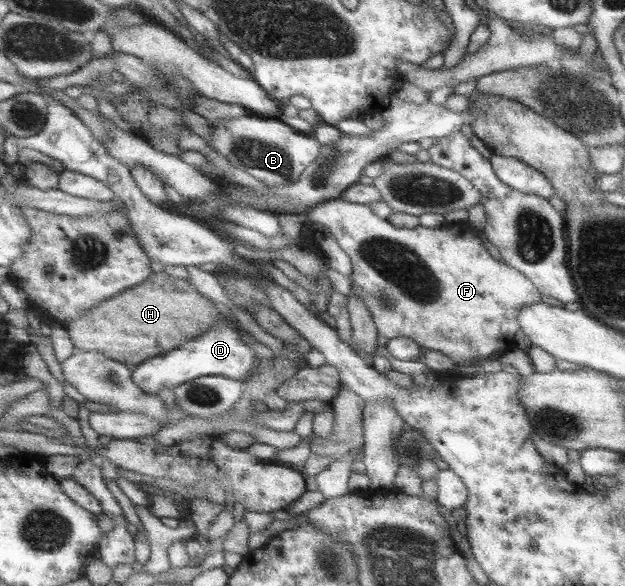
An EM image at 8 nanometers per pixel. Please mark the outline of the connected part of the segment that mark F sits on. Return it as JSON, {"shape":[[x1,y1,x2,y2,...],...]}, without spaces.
{"shape":[[342,198,324,201,324,203,316,205,316,207,310,208,307,211,313,217,314,223,324,224,332,232,336,240,338,240,340,247,352,257,352,279,354,280,356,292,358,292,358,296,362,296,366,308,369,308,370,312,372,312,379,334,386,339,400,338,400,336,412,338,412,340,415,340,423,348,441,352,456,364,464,364,464,362,470,362,470,360,491,358,492,354,513,349,513,338,516,338,516,332,518,330,522,330,519,318,520,309,526,305,532,305,542,300,542,292,538,290,535,282,532,282,532,279,529,279,527,275,520,272,516,267,510,266,504,260,496,260,481,244,479,238,476,236,476,232,472,231,472,228,468,228,468,226,451,224,449,222,446,226,438,229,427,228,426,226,418,226,412,229,397,228,392,222,388,221,388,218,384,219,376,216,369,205,346,202]]}

